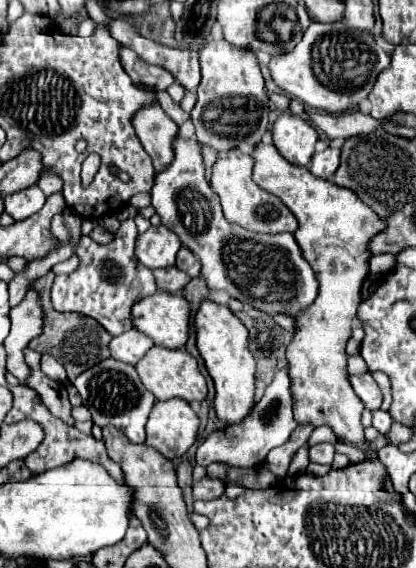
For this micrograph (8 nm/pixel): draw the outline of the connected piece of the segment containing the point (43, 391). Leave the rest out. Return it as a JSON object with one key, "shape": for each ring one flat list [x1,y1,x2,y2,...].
{"shape":[[25,347,25,361,31,367,31,377,29,377,27,385,39,393,41,401,45,403,45,407,57,419,65,421,67,425,73,425,75,421,71,417,71,403,67,399,65,385,49,379,47,375,43,375,41,369,39,369,39,359,41,359,41,355,37,351,33,351,31,347]]}

